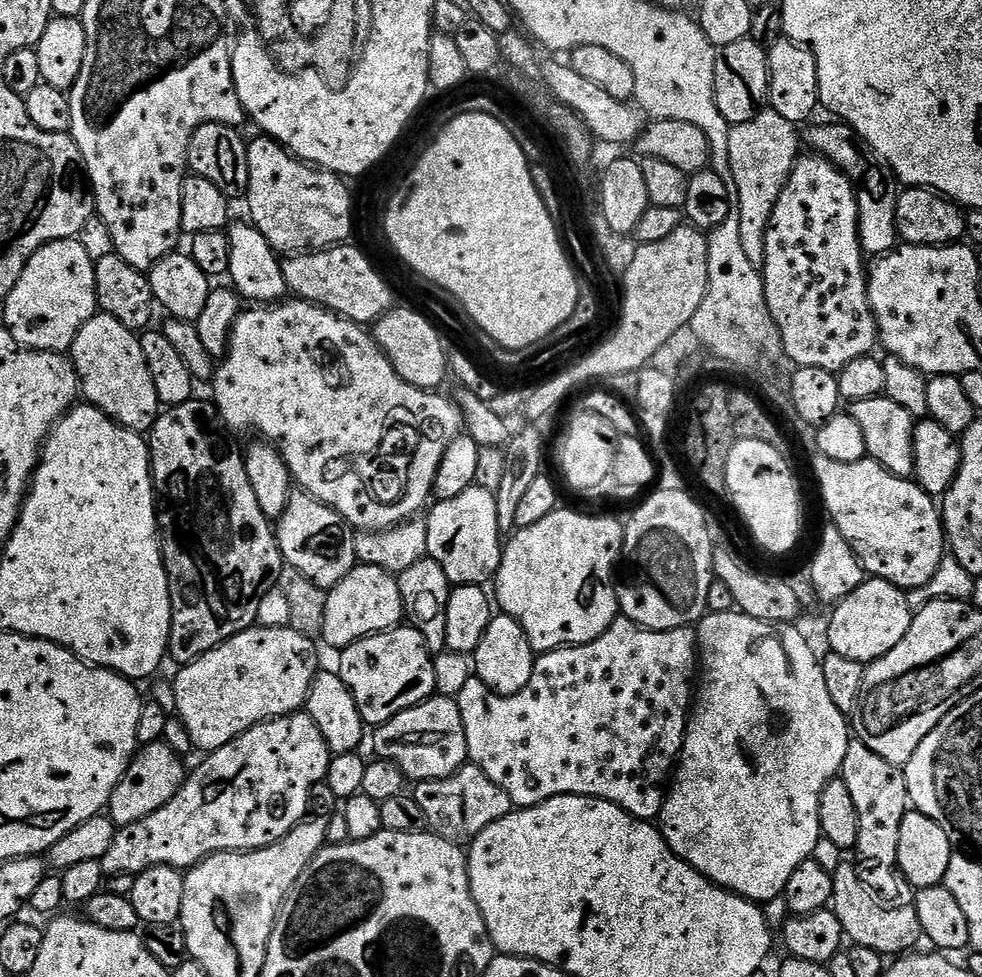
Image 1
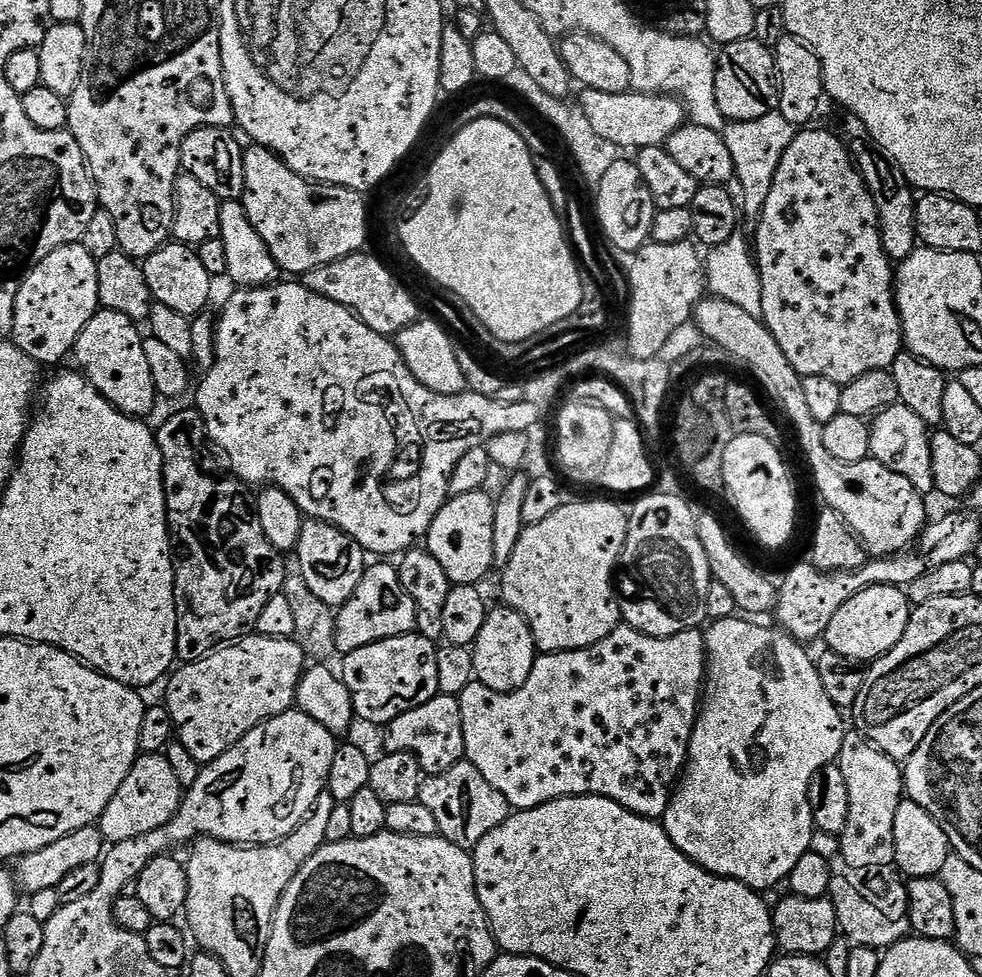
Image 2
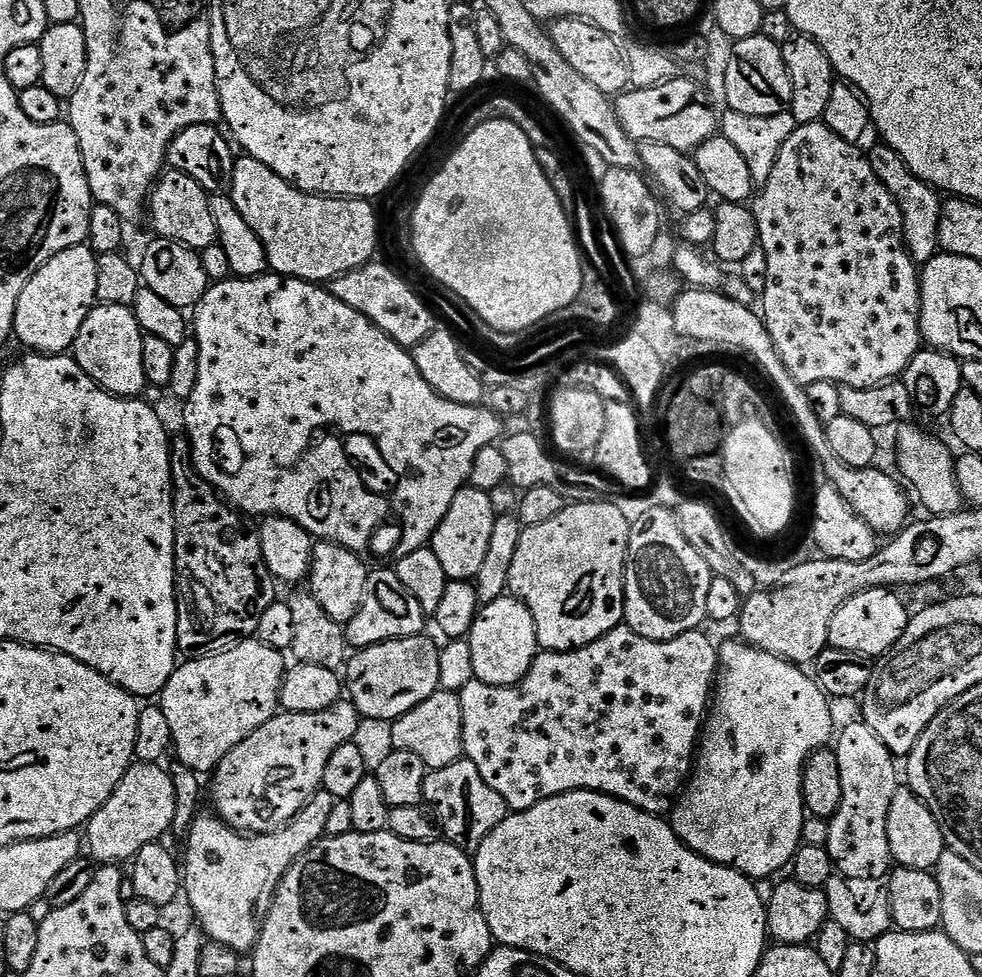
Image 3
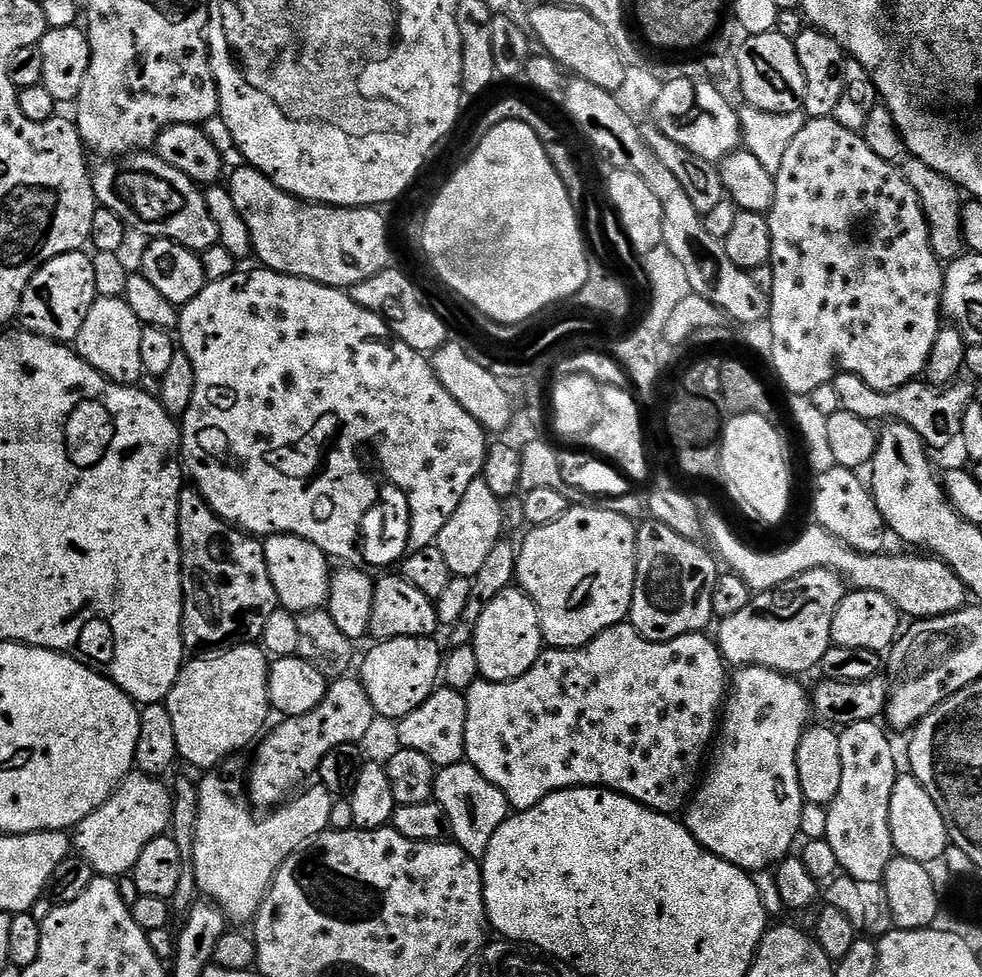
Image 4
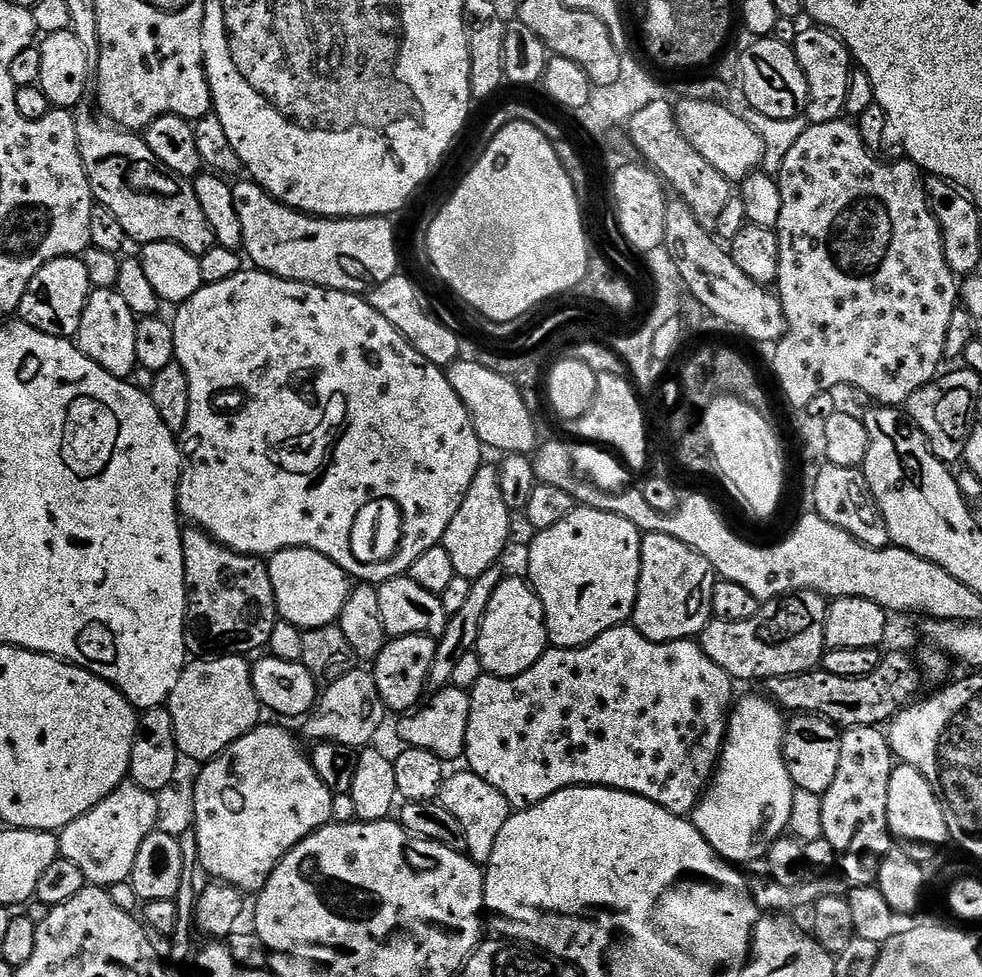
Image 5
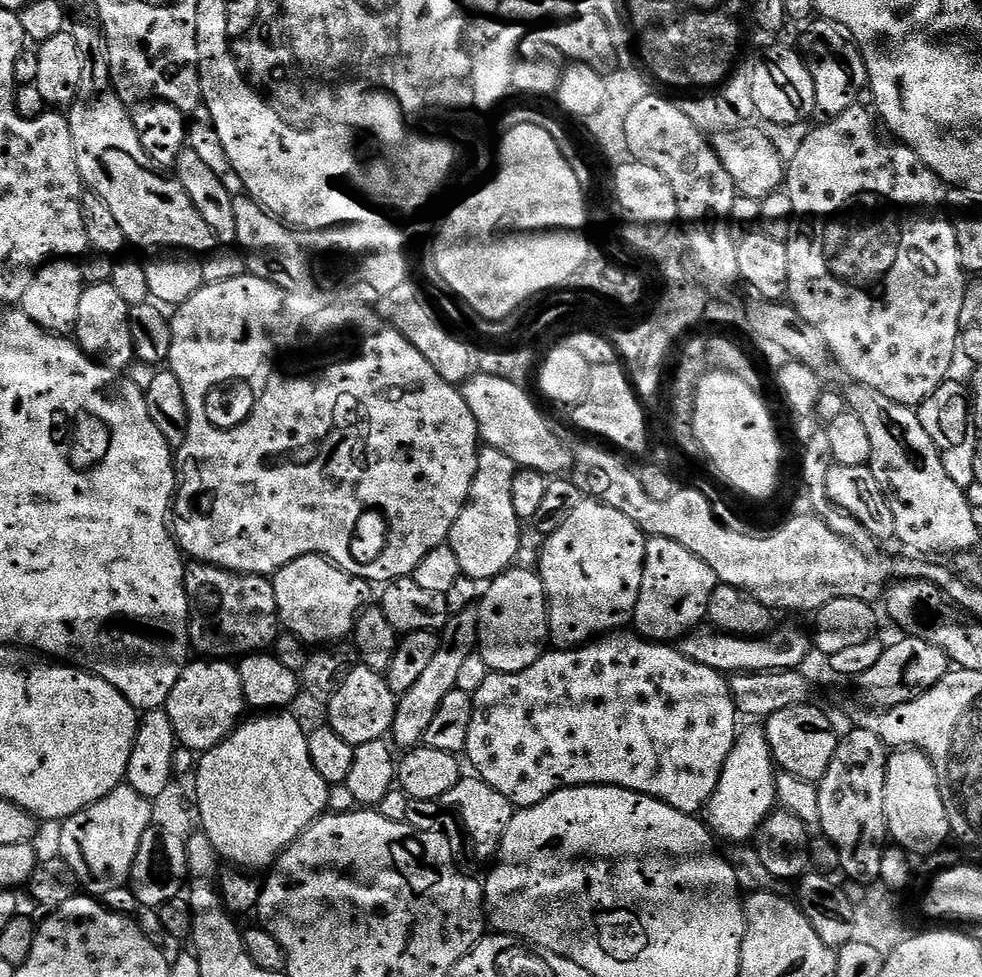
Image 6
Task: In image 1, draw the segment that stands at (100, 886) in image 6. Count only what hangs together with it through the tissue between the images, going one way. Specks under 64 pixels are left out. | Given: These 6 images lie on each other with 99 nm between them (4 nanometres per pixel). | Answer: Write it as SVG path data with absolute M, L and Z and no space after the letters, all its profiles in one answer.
M157 742L145 744L133 756L126 774L120 780L114 794L108 799L107 815L112 817L117 828L125 828L166 806L174 794L183 786L186 779L185 761L168 744Z

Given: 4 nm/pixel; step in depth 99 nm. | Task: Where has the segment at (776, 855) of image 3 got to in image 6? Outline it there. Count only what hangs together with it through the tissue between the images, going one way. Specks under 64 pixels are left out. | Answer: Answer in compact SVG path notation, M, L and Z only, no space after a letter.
M763 727L748 728L739 733L736 737L736 745L730 750L726 758L726 766L722 770L722 778L718 778L718 786L714 794L708 799L706 805L706 823L713 833L721 841L730 841L733 845L743 845L751 841L760 831L760 827L766 822L766 818L771 816L777 807L776 799L776 777L778 769L775 760L772 758L772 751L768 745L768 739L764 733Z

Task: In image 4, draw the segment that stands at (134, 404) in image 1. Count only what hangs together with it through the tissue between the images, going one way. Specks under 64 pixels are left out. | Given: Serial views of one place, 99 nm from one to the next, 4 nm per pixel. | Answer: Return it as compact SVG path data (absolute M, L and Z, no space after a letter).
M99 297L94 302L94 306L90 306L90 314L86 314L86 322L82 322L82 330L78 330L74 341L75 352L82 357L90 366L94 366L94 370L98 370L98 374L102 374L108 380L112 380L116 384L126 384L136 386L141 383L140 379L145 379L146 373L142 366L142 330L144 325L138 318L134 318L134 310L130 310L130 306L123 298L106 298Z

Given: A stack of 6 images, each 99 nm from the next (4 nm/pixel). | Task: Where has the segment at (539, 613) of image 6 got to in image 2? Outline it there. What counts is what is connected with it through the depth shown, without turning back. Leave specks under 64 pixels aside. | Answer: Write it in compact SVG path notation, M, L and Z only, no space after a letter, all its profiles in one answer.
M493 607L489 611L476 643L471 645L474 670L476 680L490 690L513 692L523 686L526 678L530 678L530 670L534 670L538 649L526 618L522 618L522 614L518 614L510 607L499 607Z

